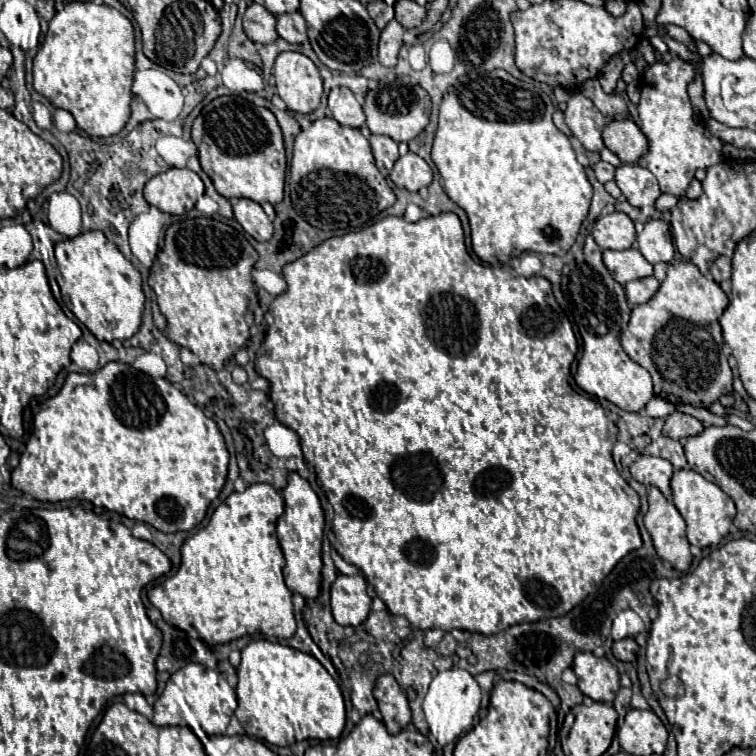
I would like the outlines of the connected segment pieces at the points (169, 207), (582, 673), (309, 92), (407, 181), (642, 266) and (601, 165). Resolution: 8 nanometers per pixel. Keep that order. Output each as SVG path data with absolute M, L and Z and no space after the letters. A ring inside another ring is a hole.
M168 168L152 176L144 186L144 198L150 206L176 216L192 210L202 194L204 184L200 176L188 168Z
M578 652L572 664L574 674L578 676L578 688L582 694L590 696L594 702L612 702L620 690L618 668L606 658L594 654Z
M280 52L274 64L278 96L290 112L310 114L320 106L322 78L314 62L300 52Z
M408 152L396 160L390 178L396 186L402 184L410 192L418 192L422 186L430 186L432 170L418 154Z
M628 248L628 250L620 250L620 252L604 250L602 258L604 258L608 272L620 284L626 284L636 278L652 276L652 264L640 254L638 248Z
M598 162L598 164L594 164L594 174L596 174L596 178L598 178L598 182L608 182L608 180L612 180L614 178L614 166L612 164L608 164L608 162Z

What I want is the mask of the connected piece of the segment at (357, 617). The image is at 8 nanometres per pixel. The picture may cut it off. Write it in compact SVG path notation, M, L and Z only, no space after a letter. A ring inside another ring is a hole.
M338 572L330 588L330 606L334 620L342 626L358 626L370 612L370 596L366 580L360 574L346 576Z

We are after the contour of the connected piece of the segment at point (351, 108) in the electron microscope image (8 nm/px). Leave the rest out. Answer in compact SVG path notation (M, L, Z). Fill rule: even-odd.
M332 88L328 94L328 110L330 116L340 122L342 126L350 128L362 128L366 122L364 110L352 90L348 88Z

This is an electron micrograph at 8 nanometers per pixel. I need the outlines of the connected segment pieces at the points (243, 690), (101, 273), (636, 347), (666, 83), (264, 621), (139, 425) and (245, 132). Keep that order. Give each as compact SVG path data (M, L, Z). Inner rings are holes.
M254 640L242 650L242 662L238 666L238 708L236 718L240 720L244 732L252 738L264 740L276 746L290 746L306 738L330 740L338 738L344 730L344 698L336 680L326 672L326 668L312 656L290 646L282 646L270 640Z
M98 230L82 232L74 238L66 238L54 244L58 262L57 283L64 304L72 314L98 338L104 342L128 340L132 338L142 320L146 297L142 292L140 272L132 266L122 252L106 240Z
M680 260L680 262L670 262L666 278L660 284L658 292L646 304L632 308L628 330L620 338L622 348L634 362L638 362L650 372L656 396L662 396L672 404L684 402L708 408L722 394L732 392L732 370L724 354L724 338L718 324L718 318L722 316L726 306L728 306L728 296L722 292L722 288L710 276L704 276L692 262Z
M658 60L644 74L642 98L638 104L638 114L642 120L640 128L650 142L650 152L644 154L638 160L638 164L642 168L648 168L656 176L660 192L672 194L676 198L682 198L686 194L686 188L698 168L706 170L722 160L722 142L706 138L704 122L692 110L686 92L688 82L692 80L694 80L694 70L690 64L680 60L664 64L662 60Z
M250 484L244 492L232 492L212 514L210 522L198 530L194 536L190 536L184 544L182 544L182 564L180 564L180 570L166 578L162 584L154 586L148 590L148 600L160 610L162 618L170 624L170 626L176 626L176 628L184 631L189 638L204 640L208 646L214 646L214 644L224 644L224 642L232 642L240 636L268 636L268 638L290 638L292 634L296 632L297 624L295 619L294 610L292 610L292 592L286 588L284 584L284 578L282 578L282 568L284 568L284 556L282 556L282 548L278 544L278 538L276 538L276 520L282 516L284 512L284 500L280 496L280 492L276 492L272 486L268 484Z
M108 362L104 368L100 368L96 372L68 374L62 390L54 398L48 398L46 402L39 404L33 410L33 415L34 432L26 443L26 450L24 450L18 466L12 470L12 486L34 496L40 502L60 502L60 500L78 498L80 501L89 501L94 506L124 514L132 520L146 522L160 532L180 532L180 530L190 530L204 520L210 502L220 494L220 490L226 482L228 450L224 446L224 438L222 438L216 422L212 418L208 418L196 404L192 404L180 390L176 390L174 384L168 382L166 378L150 378L144 372L140 372L128 364Z
M220 96L206 104L192 124L192 142L198 146L200 166L210 176L218 194L226 198L250 198L254 202L278 204L284 196L287 156L282 142L282 130L276 116L268 108L258 108L240 96Z

